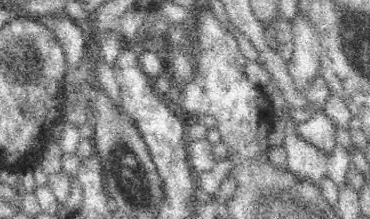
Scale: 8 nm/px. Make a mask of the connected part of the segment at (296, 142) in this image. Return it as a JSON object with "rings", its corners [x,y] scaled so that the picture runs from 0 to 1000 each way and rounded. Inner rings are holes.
{"rings":[[[803,557],[776,562],[765,671],[773,685],[773,767],[811,822],[857,836],[881,804],[884,703],[857,685],[803,603]]]}

